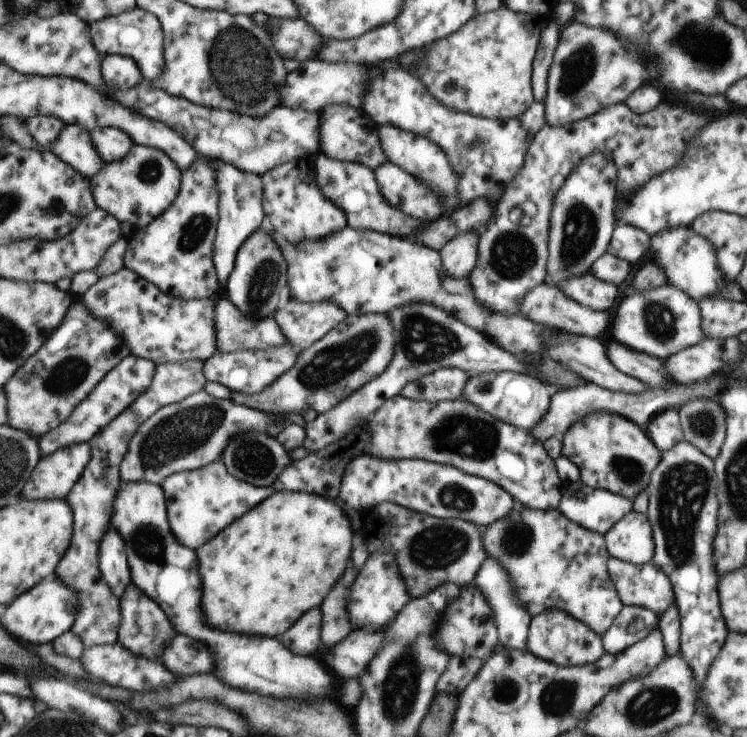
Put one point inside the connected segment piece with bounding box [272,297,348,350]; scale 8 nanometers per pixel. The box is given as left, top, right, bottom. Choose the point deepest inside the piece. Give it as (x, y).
(303, 324)

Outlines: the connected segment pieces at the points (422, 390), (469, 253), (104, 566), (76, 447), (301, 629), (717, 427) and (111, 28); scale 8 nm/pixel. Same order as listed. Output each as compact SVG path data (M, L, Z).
M446 367L408 382L400 396L408 400L442 402L462 399L462 392L470 374L456 367Z
M478 230L456 234L442 250L442 268L450 278L468 278L472 268L476 266L477 248L480 238Z
M113 524L108 528L108 532L104 534L104 540L100 542L100 562L99 568L109 585L112 592L116 596L122 598L124 588L130 582L130 568L126 562L127 547L123 541L123 537Z
M89 443L72 444L43 455L22 488L24 500L64 499L82 478L91 462Z
M318 608L306 612L296 624L292 624L282 634L282 644L294 654L316 654L320 650L320 616L322 614Z
M695 398L678 409L684 441L696 446L708 458L716 460L727 431L724 408L718 400Z
M140 7L130 10L130 12L124 12L118 14L118 16L106 16L103 20L98 20L96 23L90 23L89 28L91 29L91 36L96 36L92 42L96 42L96 50L98 50L98 44L100 44L100 52L104 52L102 58L106 58L106 54L116 54L122 56L132 56L132 60L140 60L140 72L143 73L144 80L148 82L154 82L162 70L164 70L164 37L162 34L163 26L159 17L148 12L146 9Z

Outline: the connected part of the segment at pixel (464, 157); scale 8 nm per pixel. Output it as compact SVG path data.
M384 62L384 76L374 76L372 92L368 90L361 109L378 125L392 125L418 136L428 137L446 154L458 178L458 208L466 209L476 198L500 198L512 176L522 168L524 152L534 136L522 128L520 118L502 120L472 116L442 106L413 73L396 68L396 62Z

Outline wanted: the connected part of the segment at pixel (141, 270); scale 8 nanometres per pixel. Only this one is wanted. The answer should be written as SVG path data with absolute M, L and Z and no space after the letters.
M200 155L195 164L182 172L182 187L171 208L146 228L135 230L127 237L124 267L182 300L218 297L213 248L220 194L216 190L216 174L212 176L214 170L210 170L210 160L210 156Z

